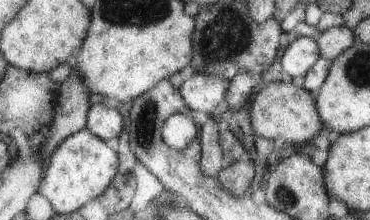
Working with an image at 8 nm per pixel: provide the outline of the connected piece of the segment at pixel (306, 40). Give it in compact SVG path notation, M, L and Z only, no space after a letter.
M300 35L283 52L280 61L282 71L292 78L305 77L319 58L318 43L311 38L311 35Z

